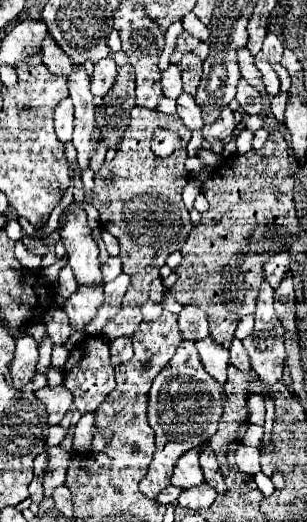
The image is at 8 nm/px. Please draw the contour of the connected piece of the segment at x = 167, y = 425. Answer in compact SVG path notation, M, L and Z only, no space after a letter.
M183 341L165 369L155 377L151 393L149 393L149 425L155 431L157 451L151 461L147 475L141 481L141 493L147 497L157 497L167 485L171 485L171 473L175 461L193 447L201 447L215 435L217 423L221 419L225 405L225 393L215 379L203 369L199 361L199 353L193 341Z

